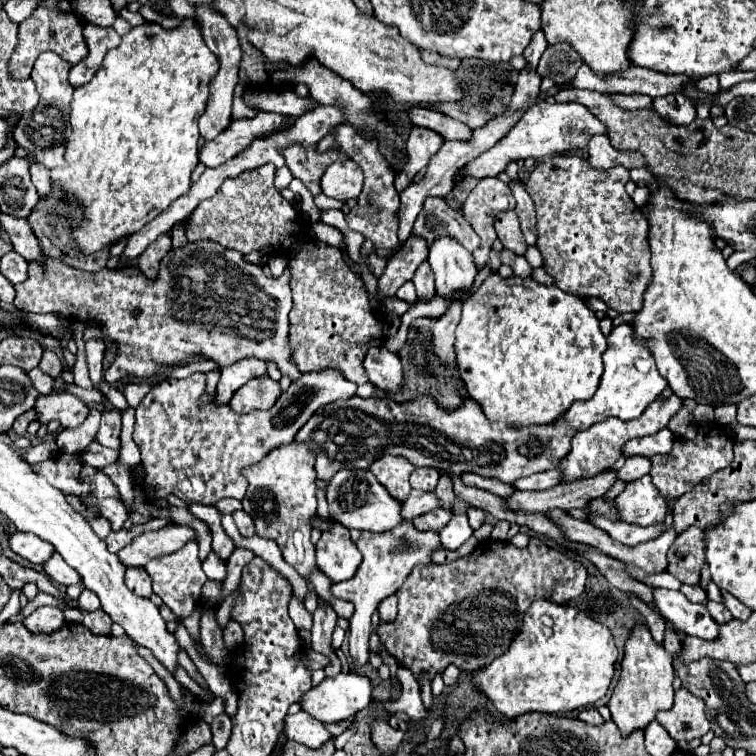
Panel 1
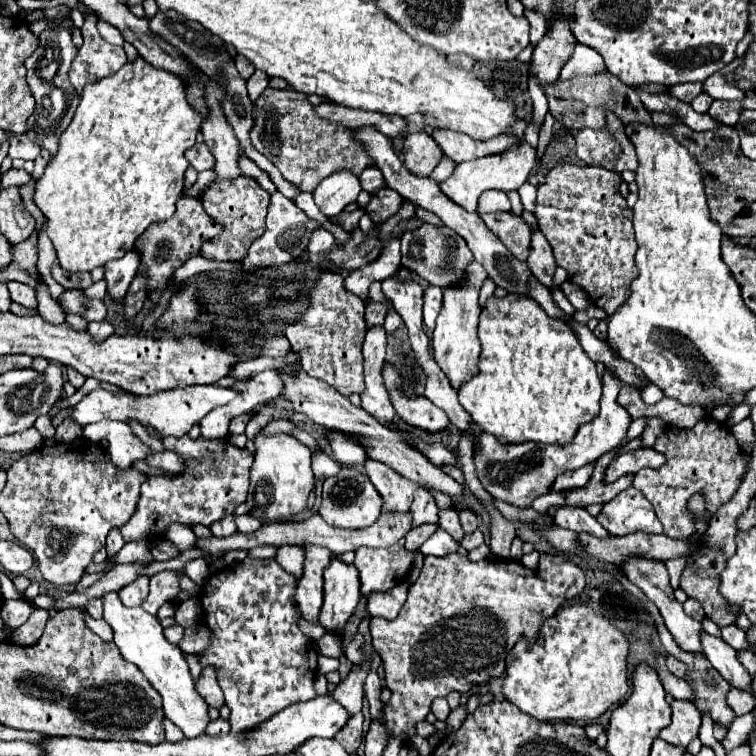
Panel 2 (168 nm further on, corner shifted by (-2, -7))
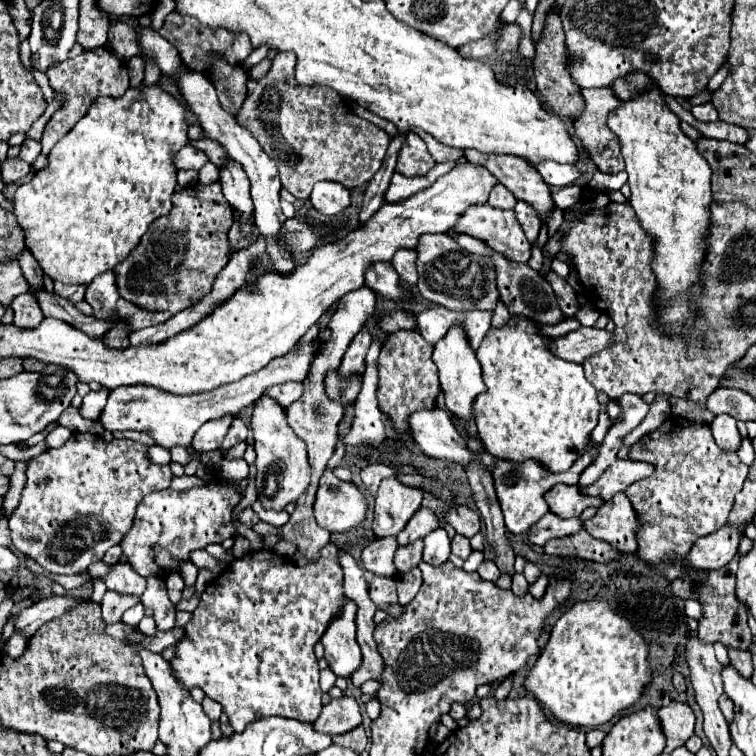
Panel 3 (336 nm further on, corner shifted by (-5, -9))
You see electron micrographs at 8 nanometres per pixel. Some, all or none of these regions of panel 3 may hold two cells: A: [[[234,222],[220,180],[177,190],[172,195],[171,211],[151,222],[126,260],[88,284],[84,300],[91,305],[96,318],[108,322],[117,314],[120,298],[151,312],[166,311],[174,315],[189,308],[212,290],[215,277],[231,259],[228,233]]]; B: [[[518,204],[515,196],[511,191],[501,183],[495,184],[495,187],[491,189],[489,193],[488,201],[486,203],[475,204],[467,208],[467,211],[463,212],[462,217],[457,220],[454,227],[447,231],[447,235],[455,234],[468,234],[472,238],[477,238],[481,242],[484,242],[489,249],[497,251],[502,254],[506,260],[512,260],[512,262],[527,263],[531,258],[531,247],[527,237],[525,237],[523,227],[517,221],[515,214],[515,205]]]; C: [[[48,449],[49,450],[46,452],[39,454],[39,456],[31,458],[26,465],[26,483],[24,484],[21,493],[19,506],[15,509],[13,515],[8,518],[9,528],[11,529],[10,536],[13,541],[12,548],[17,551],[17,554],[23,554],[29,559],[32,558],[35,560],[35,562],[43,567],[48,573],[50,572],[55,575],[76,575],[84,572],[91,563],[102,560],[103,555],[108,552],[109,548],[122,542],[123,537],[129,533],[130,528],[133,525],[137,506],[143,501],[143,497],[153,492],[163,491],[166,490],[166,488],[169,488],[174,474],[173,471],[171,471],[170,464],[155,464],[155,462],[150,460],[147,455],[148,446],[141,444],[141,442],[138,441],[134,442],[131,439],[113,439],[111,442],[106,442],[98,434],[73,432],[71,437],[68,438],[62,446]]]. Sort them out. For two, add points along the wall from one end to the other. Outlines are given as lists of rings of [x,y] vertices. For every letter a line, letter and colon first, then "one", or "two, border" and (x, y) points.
A: two, border (113, 270), (114, 283), (120, 297)
B: two, border (487, 201), (497, 207), (513, 209)
C: one

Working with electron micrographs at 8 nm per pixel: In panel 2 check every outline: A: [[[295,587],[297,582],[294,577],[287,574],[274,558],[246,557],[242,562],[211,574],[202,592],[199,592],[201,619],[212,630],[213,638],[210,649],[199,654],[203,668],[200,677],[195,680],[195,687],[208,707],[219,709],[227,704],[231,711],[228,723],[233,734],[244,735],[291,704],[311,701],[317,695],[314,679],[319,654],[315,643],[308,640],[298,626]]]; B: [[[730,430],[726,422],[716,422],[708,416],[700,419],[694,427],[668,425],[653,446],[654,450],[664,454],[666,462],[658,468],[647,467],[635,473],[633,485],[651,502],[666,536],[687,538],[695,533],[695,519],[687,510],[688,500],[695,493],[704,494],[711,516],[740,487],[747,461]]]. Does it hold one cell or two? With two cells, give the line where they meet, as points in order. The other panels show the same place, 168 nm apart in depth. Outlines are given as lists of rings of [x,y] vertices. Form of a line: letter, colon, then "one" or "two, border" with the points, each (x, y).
A: two, border (203, 667), (210, 664), (216, 670), (216, 681), (223, 694), (225, 703)
B: one

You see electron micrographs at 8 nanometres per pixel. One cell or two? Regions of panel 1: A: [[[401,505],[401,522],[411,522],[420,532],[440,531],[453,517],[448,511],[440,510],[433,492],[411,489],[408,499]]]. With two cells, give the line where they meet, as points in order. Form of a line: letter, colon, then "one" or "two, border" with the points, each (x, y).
A: two, border (438, 508), (433, 508), (428, 512), (420, 514), (411, 522)

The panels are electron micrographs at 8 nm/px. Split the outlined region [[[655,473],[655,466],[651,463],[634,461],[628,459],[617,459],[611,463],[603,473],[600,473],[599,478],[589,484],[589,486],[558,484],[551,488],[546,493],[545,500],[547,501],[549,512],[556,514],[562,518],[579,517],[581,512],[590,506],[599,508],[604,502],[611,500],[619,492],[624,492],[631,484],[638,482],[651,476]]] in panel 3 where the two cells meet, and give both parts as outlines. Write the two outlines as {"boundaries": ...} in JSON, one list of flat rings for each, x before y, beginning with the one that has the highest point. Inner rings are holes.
{"boundaries":[[[617,459,611,463,599,478,589,486,578,486,582,494,601,498,604,502,611,500,619,492,624,492,631,484,655,473,651,463,628,459]],[[558,484,546,493,549,512,562,518,579,517,581,512,590,506,599,508,604,500,588,496,579,491,578,485]]]}

